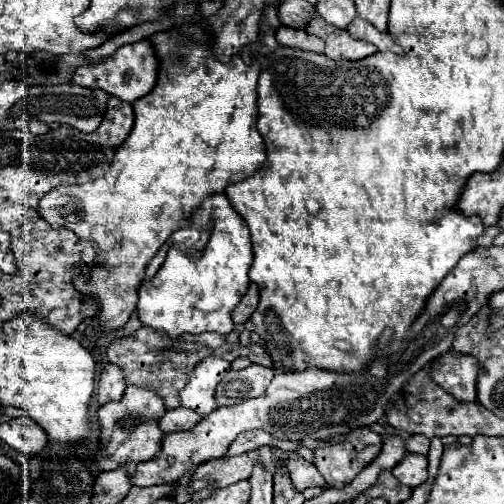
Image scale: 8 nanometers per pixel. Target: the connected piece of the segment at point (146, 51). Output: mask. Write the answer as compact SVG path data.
M146 39L118 47L116 53L106 57L102 63L78 67L72 77L72 83L76 85L88 89L102 89L108 95L114 95L126 103L134 103L138 97L150 93L150 89L154 89L154 81L158 81L158 57L154 57L154 51L150 49L150 41Z

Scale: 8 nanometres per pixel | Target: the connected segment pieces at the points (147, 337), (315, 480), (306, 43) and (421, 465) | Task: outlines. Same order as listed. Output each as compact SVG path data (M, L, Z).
M140 327L132 337L128 339L116 339L110 347L108 347L108 361L118 365L124 373L124 379L128 385L142 385L148 389L154 389L154 393L158 393L164 399L166 409L176 409L180 407L180 397L178 393L184 389L190 373L194 371L194 365L198 365L198 361L206 359L206 357L222 357L226 361L234 361L236 357L248 357L252 363L264 365L264 367L272 367L274 369L274 361L270 361L270 355L266 353L264 345L256 345L252 343L250 347L242 347L242 345L230 345L224 343L218 349L210 349L204 345L196 345L196 343L186 343L186 341L172 341L152 329Z
M296 453L288 461L288 473L298 491L304 491L306 487L314 487L314 485L326 485L324 477L318 473L318 469Z
M280 27L276 31L276 41L280 45L302 49L302 51L316 51L316 53L322 53L324 51L324 41L318 39L318 37L314 37L314 35L308 35L304 29Z
M406 453L406 459L402 459L394 469L394 477L408 485L408 487L418 487L428 479L428 459L418 453Z

